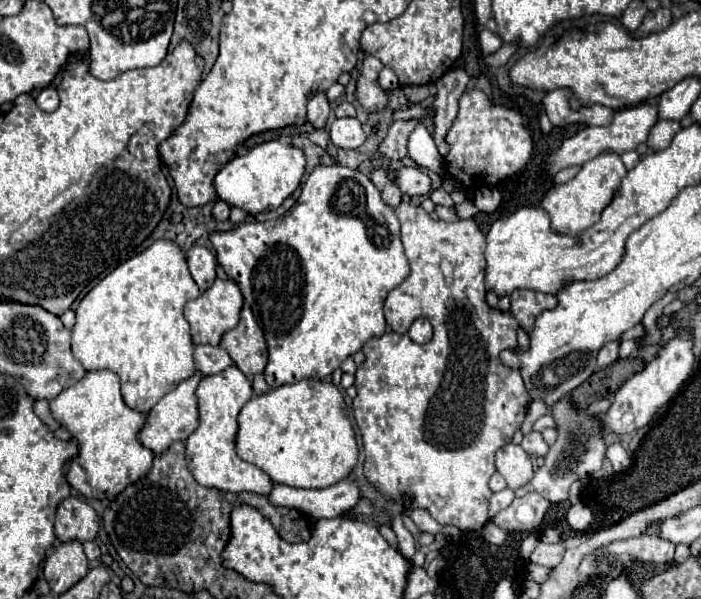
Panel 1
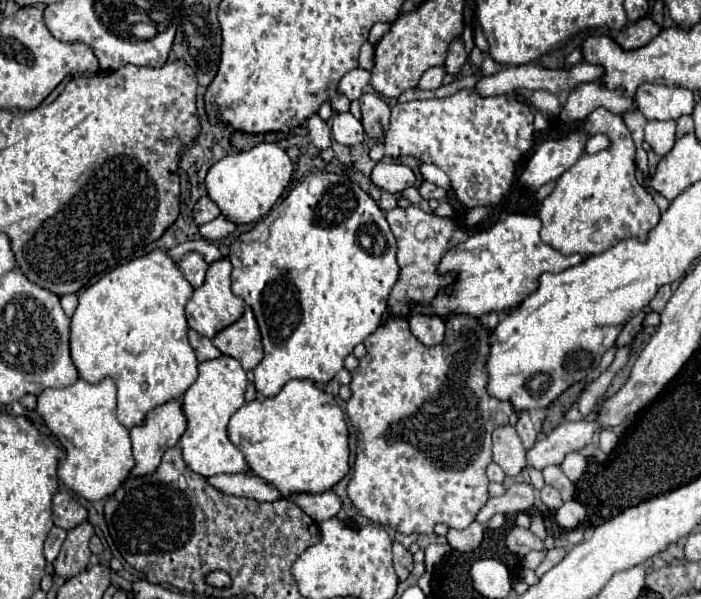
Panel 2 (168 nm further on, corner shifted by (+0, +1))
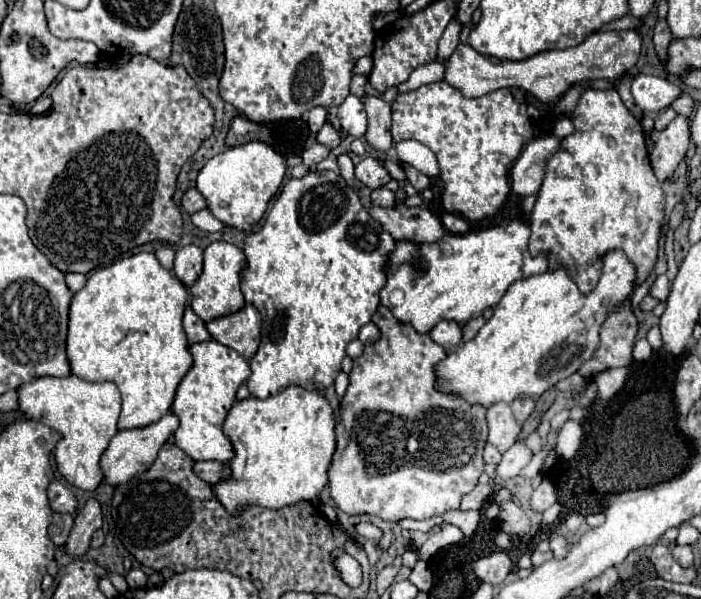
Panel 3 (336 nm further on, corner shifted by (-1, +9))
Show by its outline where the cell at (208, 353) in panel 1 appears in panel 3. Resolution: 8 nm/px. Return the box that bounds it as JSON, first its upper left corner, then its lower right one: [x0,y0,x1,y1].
[184,306,210,344]

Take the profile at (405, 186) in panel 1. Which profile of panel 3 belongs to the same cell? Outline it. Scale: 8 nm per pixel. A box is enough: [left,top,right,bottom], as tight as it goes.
[354,158,390,190]

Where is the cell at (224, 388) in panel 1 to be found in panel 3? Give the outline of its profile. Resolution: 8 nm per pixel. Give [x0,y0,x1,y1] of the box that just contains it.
[172,340,250,464]

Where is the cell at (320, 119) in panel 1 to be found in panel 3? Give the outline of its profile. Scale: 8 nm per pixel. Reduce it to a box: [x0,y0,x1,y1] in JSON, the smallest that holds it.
[316,124,342,150]

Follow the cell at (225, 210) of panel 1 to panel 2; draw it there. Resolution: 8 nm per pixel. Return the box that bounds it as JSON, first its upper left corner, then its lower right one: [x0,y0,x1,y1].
[193,196,221,224]

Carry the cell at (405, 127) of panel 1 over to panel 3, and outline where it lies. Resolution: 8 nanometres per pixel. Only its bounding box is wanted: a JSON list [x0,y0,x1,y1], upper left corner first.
[392,80,536,222]

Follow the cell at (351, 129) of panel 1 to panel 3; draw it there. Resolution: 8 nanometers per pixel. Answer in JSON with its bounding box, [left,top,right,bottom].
[338,94,368,138]

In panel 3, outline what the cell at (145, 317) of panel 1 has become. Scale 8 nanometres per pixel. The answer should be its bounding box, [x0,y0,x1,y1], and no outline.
[66,252,192,430]

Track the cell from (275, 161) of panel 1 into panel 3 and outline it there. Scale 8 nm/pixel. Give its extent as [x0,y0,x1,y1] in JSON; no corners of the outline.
[196,142,286,232]

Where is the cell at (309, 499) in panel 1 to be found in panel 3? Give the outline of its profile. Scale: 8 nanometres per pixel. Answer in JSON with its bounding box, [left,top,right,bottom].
[194,460,230,484]

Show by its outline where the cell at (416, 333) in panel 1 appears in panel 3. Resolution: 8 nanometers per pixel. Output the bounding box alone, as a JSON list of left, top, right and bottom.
[430,320,462,348]

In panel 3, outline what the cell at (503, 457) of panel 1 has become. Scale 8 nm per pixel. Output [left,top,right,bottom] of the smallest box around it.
[486,402,520,452]

